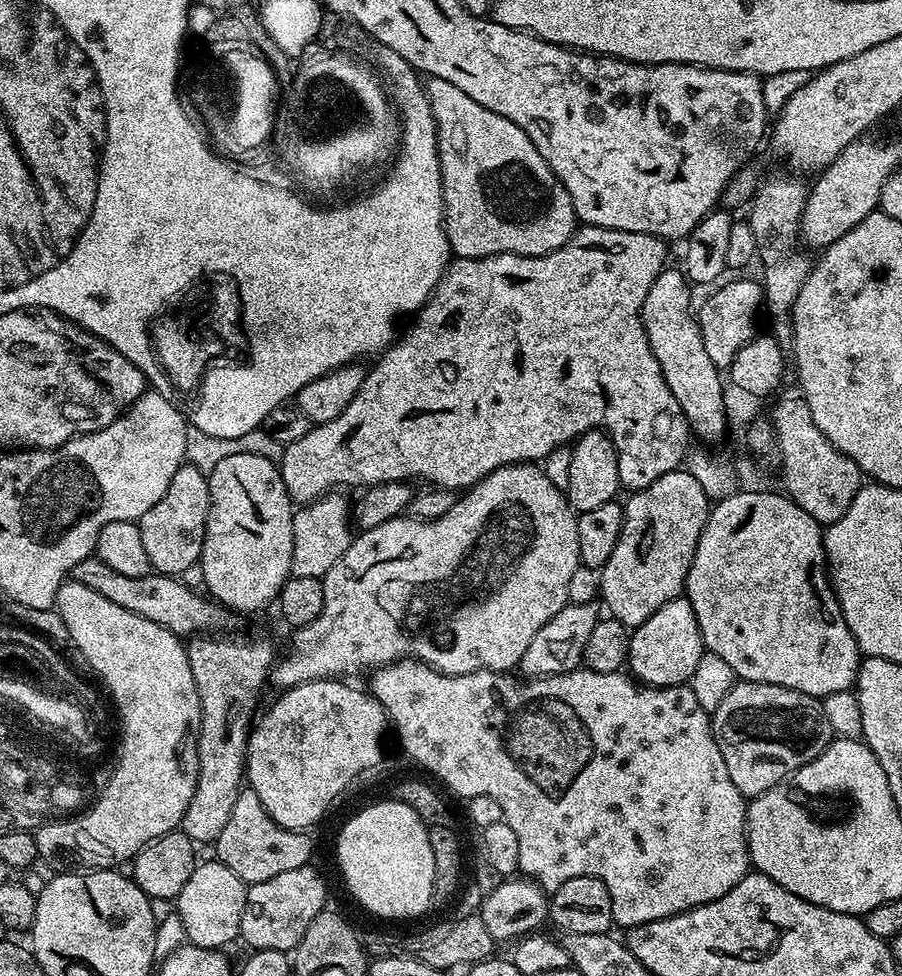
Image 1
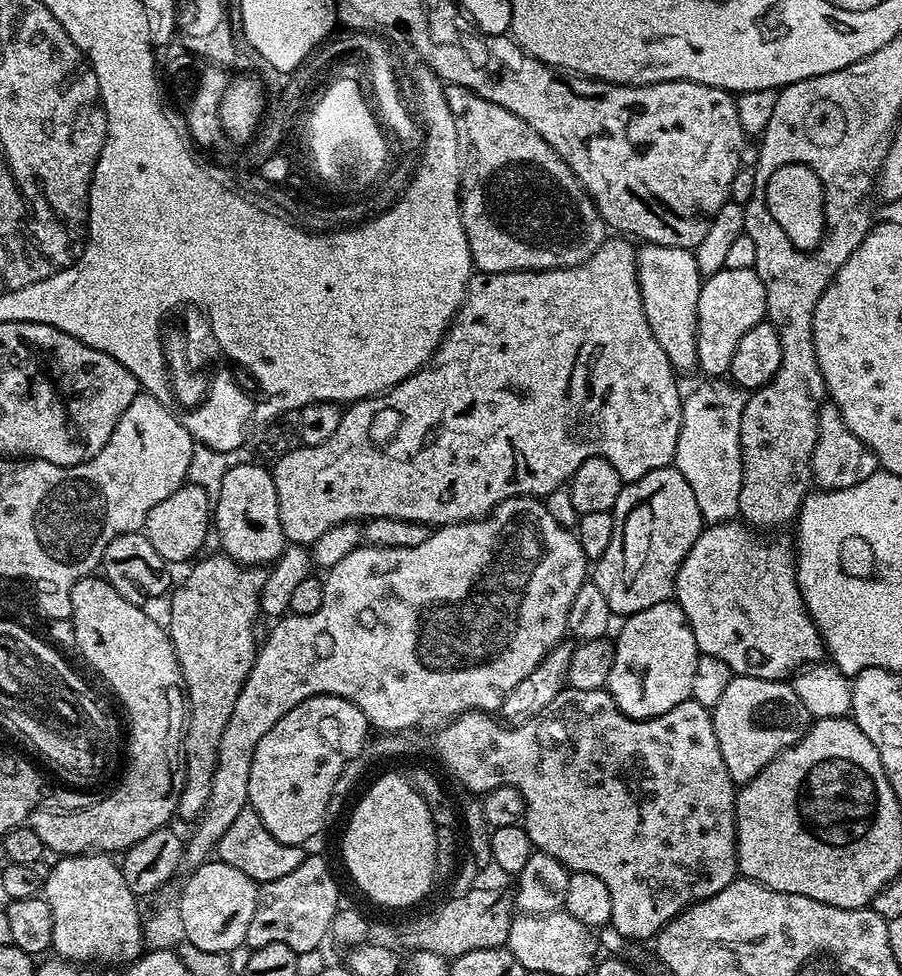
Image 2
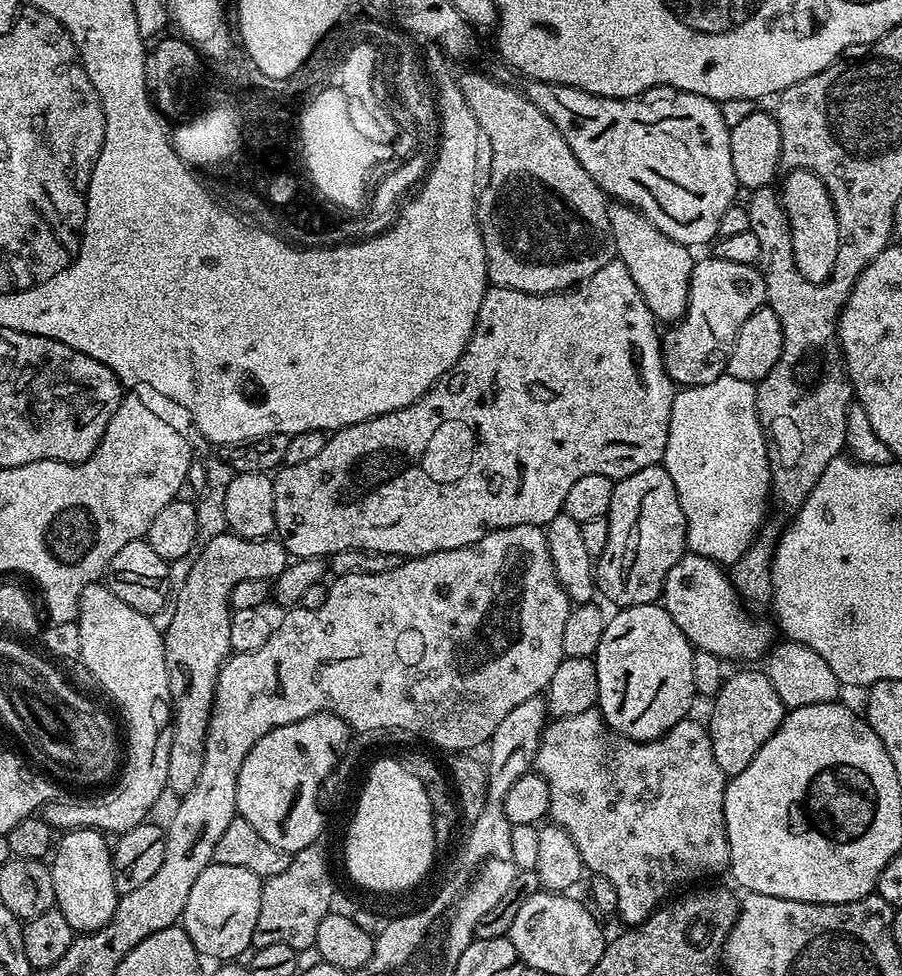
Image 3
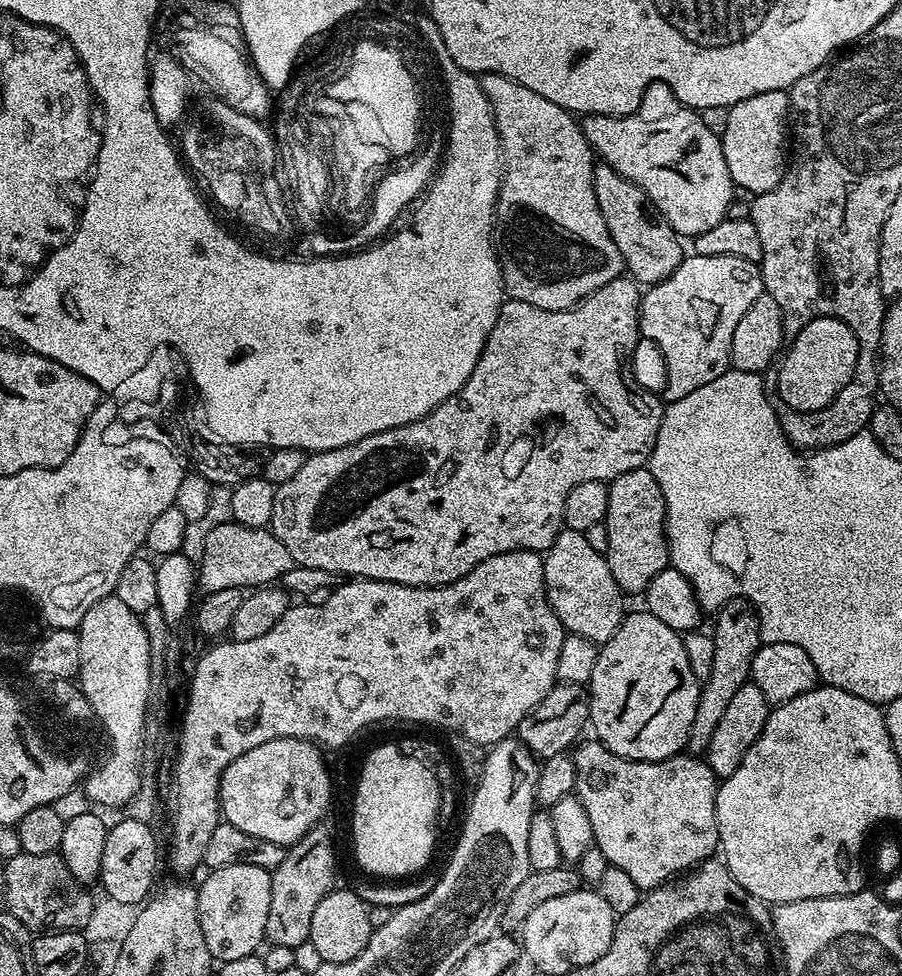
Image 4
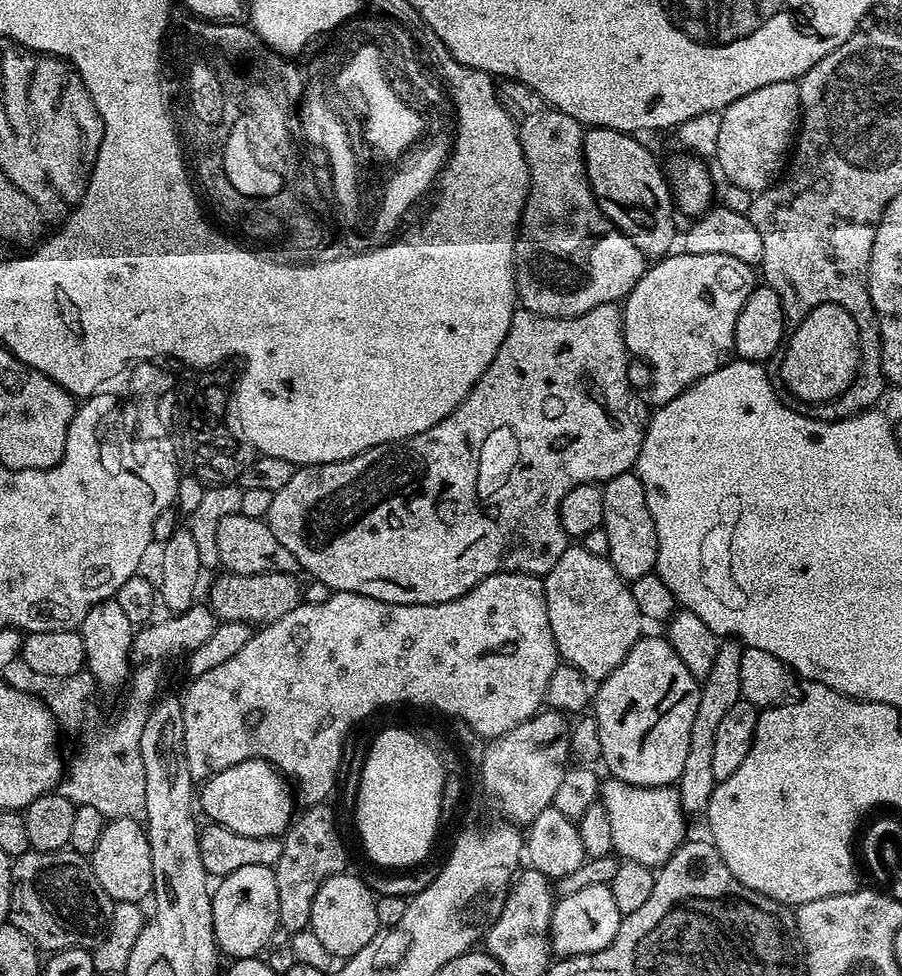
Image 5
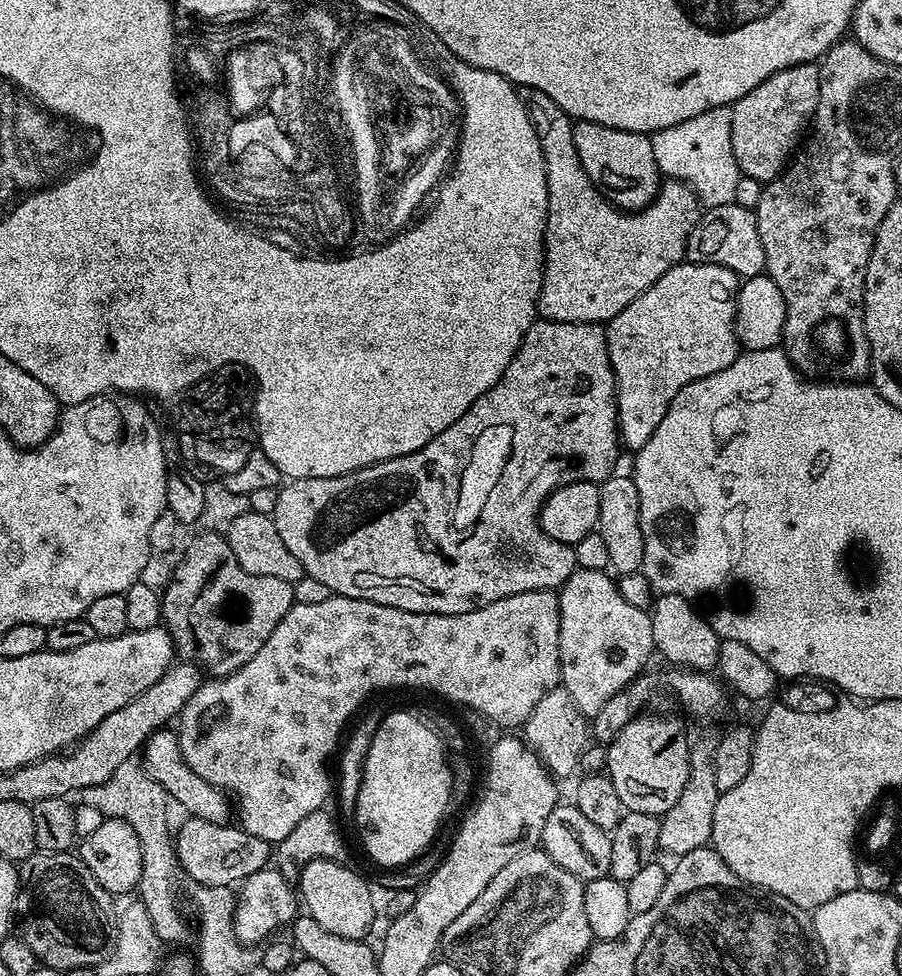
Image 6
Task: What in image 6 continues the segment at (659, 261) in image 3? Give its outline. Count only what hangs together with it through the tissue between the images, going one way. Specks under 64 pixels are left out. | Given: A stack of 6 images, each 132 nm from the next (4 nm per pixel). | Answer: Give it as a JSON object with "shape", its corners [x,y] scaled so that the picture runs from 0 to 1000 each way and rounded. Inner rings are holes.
{"shape":[[[640,123],[636,133],[636,154],[645,166],[645,174],[659,191],[684,213],[693,217],[708,217],[734,196],[734,181],[729,166],[725,166],[722,138],[698,133],[667,129],[663,125]]]}

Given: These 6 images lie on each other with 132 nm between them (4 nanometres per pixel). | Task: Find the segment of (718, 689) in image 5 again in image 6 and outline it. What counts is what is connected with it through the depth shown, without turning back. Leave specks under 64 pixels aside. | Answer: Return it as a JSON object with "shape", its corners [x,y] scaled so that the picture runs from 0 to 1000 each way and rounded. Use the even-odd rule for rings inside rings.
{"shape":[[[780,754],[776,759],[766,763],[763,772],[763,796],[761,797],[761,809],[756,809],[756,818],[743,826],[743,830],[736,833],[733,844],[733,857],[731,868],[741,872],[745,879],[753,879],[765,875],[765,871],[774,871],[782,868],[789,860],[792,850],[792,826],[796,826],[798,810],[792,798],[792,768],[795,755]]]}

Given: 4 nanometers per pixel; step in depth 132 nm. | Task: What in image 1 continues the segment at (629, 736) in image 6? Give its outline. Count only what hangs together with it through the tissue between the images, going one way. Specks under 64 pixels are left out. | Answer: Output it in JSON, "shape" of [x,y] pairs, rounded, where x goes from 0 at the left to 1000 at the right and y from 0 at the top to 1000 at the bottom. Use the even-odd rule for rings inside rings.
{"shape":[[[761,613],[744,615],[734,621],[734,625],[725,625],[716,637],[700,644],[694,684],[711,702],[720,705],[762,702],[769,691],[769,682],[774,682],[774,674],[778,674],[782,667],[780,655],[765,617]]]}

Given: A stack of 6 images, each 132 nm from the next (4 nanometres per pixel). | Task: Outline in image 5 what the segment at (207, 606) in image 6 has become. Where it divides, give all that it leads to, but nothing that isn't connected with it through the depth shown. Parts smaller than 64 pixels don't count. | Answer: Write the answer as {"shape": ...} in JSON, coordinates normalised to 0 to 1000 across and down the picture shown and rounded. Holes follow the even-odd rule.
{"shape":[[[292,586],[290,588],[244,588],[231,607],[228,618],[241,636],[268,637],[280,641],[302,639],[313,629],[322,629],[335,618],[335,594],[322,586]]]}

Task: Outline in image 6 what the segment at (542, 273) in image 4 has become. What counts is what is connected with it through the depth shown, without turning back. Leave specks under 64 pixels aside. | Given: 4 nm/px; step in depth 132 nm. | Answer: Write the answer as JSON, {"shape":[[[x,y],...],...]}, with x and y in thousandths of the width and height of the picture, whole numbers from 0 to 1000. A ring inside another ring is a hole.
{"shape":[[[616,117],[616,120],[604,131],[601,131],[601,138],[599,140],[603,169],[605,170],[608,222],[605,223],[605,236],[603,237],[603,284],[601,285],[596,320],[605,328],[618,328],[619,330],[627,330],[629,332],[669,333],[671,330],[680,328],[690,318],[694,318],[694,314],[698,314],[698,309],[703,309],[703,305],[707,305],[707,301],[721,297],[721,293],[725,293],[725,289],[729,289],[729,285],[734,285],[734,281],[738,281],[738,277],[743,277],[748,270],[753,270],[759,265],[758,257],[761,256],[761,248],[765,244],[765,236],[769,236],[769,232],[776,225],[778,210],[771,197],[767,196],[766,191],[756,188],[754,184],[737,183],[734,189],[734,196],[729,198],[721,209],[710,214],[708,217],[693,217],[684,213],[683,210],[675,207],[662,195],[659,186],[654,186],[650,174],[645,174],[645,166],[641,162],[641,154],[636,154],[636,133],[634,132],[634,128],[635,124],[631,120],[624,117]]]}

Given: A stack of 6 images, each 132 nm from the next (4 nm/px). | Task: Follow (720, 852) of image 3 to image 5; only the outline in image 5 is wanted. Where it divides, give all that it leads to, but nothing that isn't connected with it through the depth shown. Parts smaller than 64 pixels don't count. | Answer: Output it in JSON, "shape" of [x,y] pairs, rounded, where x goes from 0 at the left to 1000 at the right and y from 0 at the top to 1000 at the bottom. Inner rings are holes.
{"shape":[[[674,797],[669,800],[663,820],[675,835],[684,878],[712,883],[712,887],[727,891],[745,878],[747,871],[752,871],[761,860],[761,833],[748,806],[713,807]]]}

